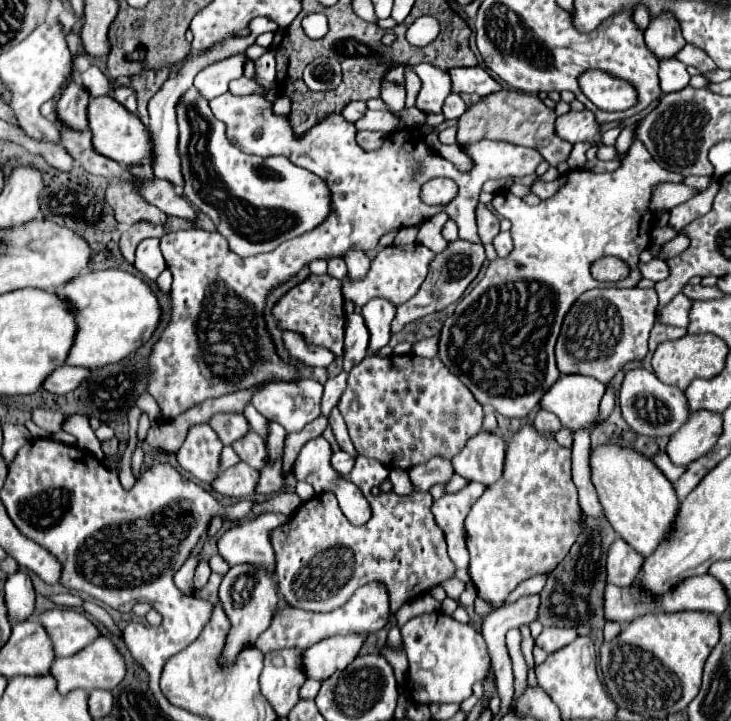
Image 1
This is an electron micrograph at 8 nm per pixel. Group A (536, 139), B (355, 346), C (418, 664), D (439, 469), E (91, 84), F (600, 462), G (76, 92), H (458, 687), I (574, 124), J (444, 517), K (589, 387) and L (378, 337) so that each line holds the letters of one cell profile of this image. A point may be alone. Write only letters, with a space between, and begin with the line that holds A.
A
B
C H
D
E
F
G
I
J
K
L

